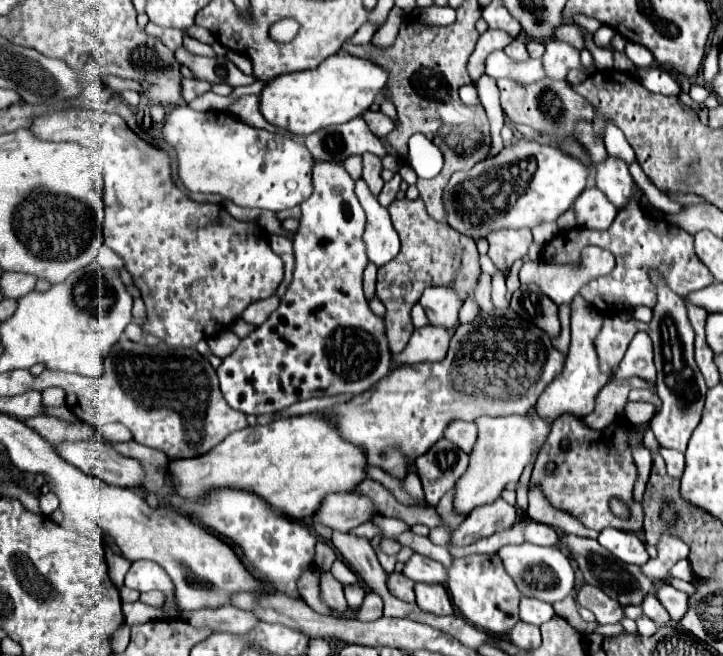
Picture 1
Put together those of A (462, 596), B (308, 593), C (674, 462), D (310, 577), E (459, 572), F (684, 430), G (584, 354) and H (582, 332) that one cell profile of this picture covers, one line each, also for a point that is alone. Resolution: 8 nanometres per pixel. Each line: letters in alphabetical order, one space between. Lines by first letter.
A E
B D
C
F
G H

